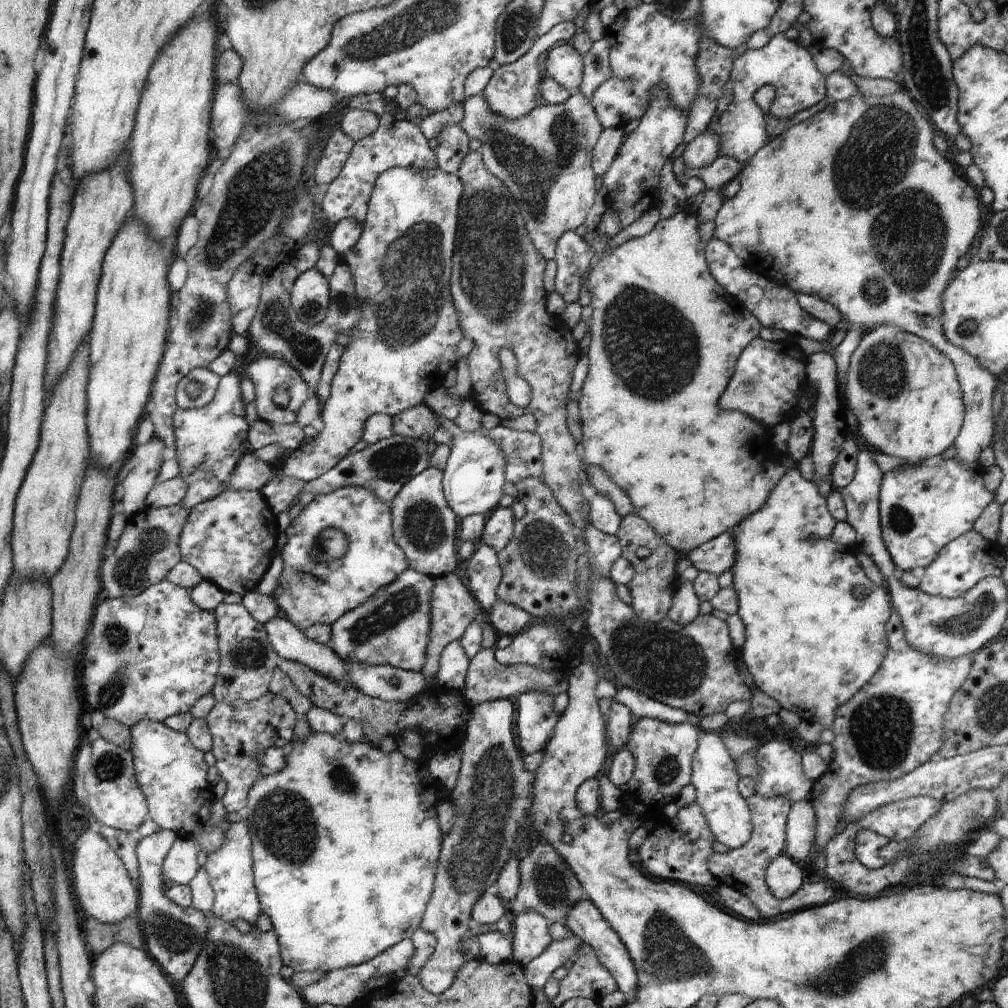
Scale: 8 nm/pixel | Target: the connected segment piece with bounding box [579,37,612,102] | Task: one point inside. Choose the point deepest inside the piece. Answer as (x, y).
(596, 66)

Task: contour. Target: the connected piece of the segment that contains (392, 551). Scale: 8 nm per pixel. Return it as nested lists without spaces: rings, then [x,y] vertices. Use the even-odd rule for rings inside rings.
[[[341,486],[328,494],[316,495],[308,505],[294,518],[285,530],[287,541],[280,551],[283,560],[283,571],[278,577],[276,588],[273,590],[274,600],[281,615],[295,624],[302,632],[312,625],[330,625],[343,614],[364,604],[373,594],[384,585],[392,584],[409,566],[404,551],[396,544],[393,537],[392,515],[389,503],[381,501],[371,490],[359,486]],[[338,527],[349,540],[347,553],[337,561],[324,565],[311,559],[310,550],[317,543],[317,536],[322,529]],[[338,570],[346,576],[349,584],[337,589],[330,586],[330,574]]]

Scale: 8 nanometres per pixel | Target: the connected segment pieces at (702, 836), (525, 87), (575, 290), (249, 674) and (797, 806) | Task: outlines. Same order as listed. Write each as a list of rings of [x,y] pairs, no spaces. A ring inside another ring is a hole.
[[[694,801],[679,809],[679,813],[671,820],[659,823],[646,837],[638,850],[639,859],[641,860],[640,870],[657,880],[718,888],[722,885],[721,882],[707,867],[709,856],[715,853],[712,846],[716,844],[718,842],[708,826],[700,805]]]
[[[562,22],[552,27],[542,36],[536,44],[517,61],[504,66],[482,66],[472,70],[464,80],[464,96],[473,97],[482,95],[490,110],[509,121],[515,121],[525,117],[530,111],[534,110],[539,100],[539,86],[541,83],[540,68],[538,68],[538,56],[544,50],[550,51],[552,46],[556,46],[558,40],[570,40],[575,35],[575,24],[572,22]]]
[[[576,231],[564,232],[555,248],[555,291],[570,304],[578,302],[582,283],[590,271],[593,252],[589,244]]]
[[[222,603],[214,610],[217,620],[219,671],[211,693],[217,702],[253,701],[269,692],[269,682],[277,667],[279,654],[273,649],[265,631],[242,603]]]
[[[809,796],[795,802],[787,816],[784,852],[794,861],[804,860],[815,843],[816,815]]]

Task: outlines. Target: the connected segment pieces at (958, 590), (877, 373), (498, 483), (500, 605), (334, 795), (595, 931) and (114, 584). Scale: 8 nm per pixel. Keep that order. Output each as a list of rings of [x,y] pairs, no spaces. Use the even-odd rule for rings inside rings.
[[[974,528],[949,542],[936,557],[936,560],[925,568],[919,589],[925,593],[954,598],[968,592],[979,580],[986,577],[1000,577],[1005,566],[1004,547],[998,542],[989,541]]]
[[[885,323],[879,324],[874,328],[867,330],[862,337],[856,350],[852,353],[849,367],[847,368],[847,375],[845,376],[845,398],[847,406],[855,414],[857,418],[857,428],[855,436],[862,438],[865,444],[874,452],[890,454],[890,456],[898,456],[902,460],[906,460],[907,464],[916,465],[919,461],[924,461],[927,458],[935,457],[936,454],[942,454],[951,444],[953,444],[963,425],[963,418],[965,413],[965,404],[963,401],[961,384],[959,383],[955,366],[952,361],[942,354],[935,346],[932,346],[924,338],[913,335],[912,333],[902,330],[899,326]]]
[[[442,415],[438,416],[439,424],[452,433],[453,443],[443,471],[442,488],[448,506],[454,511],[458,519],[483,514],[488,515],[496,507],[502,493],[502,486],[507,481],[503,470],[505,458],[500,447],[487,435],[478,431],[463,431],[456,421],[451,421]]]
[[[497,599],[490,614],[485,616],[497,634],[508,635],[511,638],[539,621],[536,617],[528,614],[528,611],[502,602],[500,599]]]
[[[310,733],[303,740],[291,741],[284,768],[265,777],[256,779],[249,790],[244,812],[244,822],[249,827],[251,853],[253,856],[254,886],[261,904],[262,913],[272,922],[276,933],[279,953],[284,966],[298,971],[324,971],[358,966],[370,962],[401,940],[411,939],[416,929],[422,927],[423,914],[434,890],[434,881],[439,865],[443,843],[442,832],[437,820],[438,800],[441,787],[431,777],[428,767],[406,758],[400,751],[384,752],[380,747],[364,740],[348,742],[343,737],[331,734]]]
[[[589,898],[575,902],[566,913],[564,926],[568,927],[570,932],[580,938],[584,944],[594,949],[597,959],[614,977],[617,988],[627,996],[628,1001],[631,1001],[637,989],[637,972],[634,963],[624,943],[620,940],[619,934],[616,934],[616,931],[608,924],[596,905]]]
[[[178,504],[159,509],[145,508],[129,518],[118,546],[101,564],[101,588],[108,590],[110,599],[138,596],[167,578],[168,572],[181,561],[179,540],[188,515],[189,510]]]

